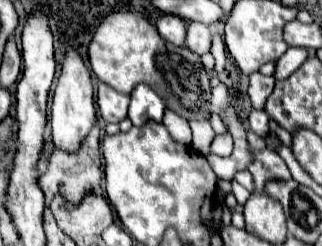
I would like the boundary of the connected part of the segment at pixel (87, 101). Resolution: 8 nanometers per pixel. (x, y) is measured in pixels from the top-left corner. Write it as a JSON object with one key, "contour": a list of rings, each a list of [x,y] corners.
{"contour":[[[67,50],[61,76],[51,100],[51,126],[53,126],[53,142],[55,146],[73,152],[81,146],[87,132],[95,126],[95,104],[93,104],[93,84],[91,74],[83,64],[83,58],[77,50]]]}

